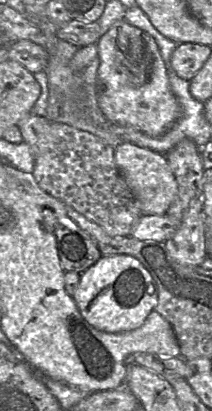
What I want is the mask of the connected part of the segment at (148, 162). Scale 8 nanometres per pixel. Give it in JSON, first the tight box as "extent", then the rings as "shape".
{"extent":[115,143,178,216],"shape":[[[130,143],[115,147],[115,164],[132,192],[142,216],[164,215],[174,202],[178,192],[177,181],[165,155]]]}

